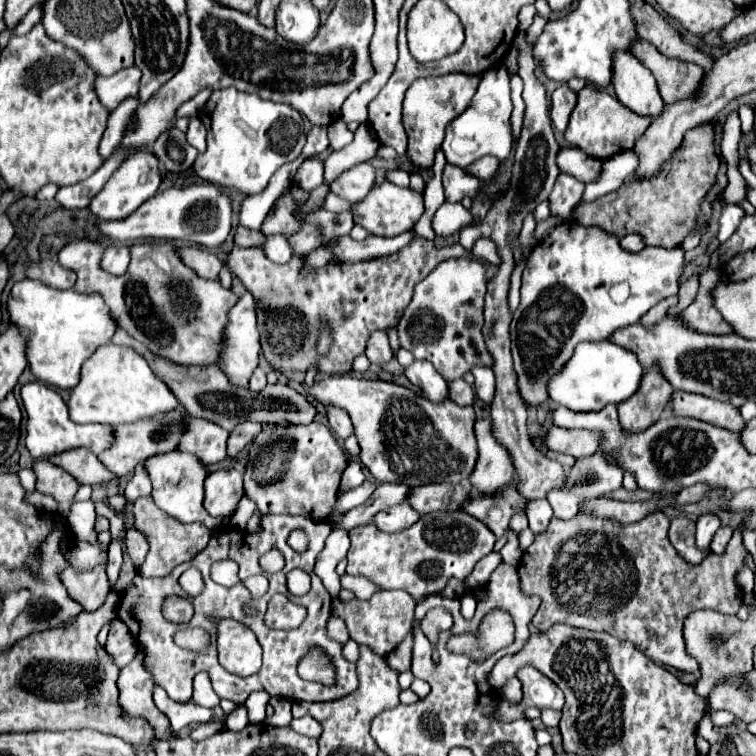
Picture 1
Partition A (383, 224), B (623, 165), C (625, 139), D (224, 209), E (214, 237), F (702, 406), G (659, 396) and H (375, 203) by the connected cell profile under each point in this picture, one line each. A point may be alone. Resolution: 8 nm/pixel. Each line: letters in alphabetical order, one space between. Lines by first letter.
A H
B
C
D E
F
G

